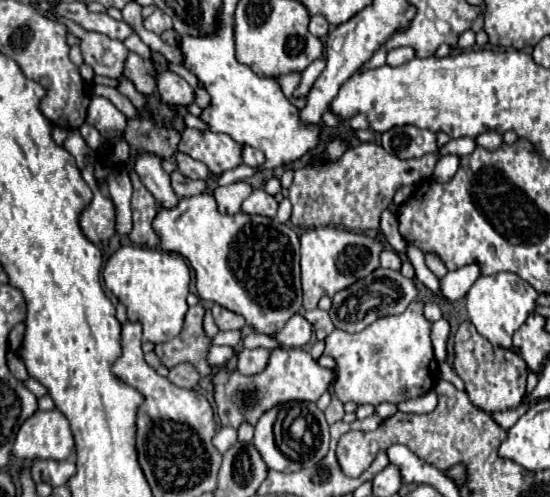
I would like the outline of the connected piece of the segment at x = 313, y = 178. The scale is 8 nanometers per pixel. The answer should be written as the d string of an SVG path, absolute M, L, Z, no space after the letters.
M362 143L362 145L350 147L338 161L328 161L328 163L296 169L294 183L288 189L288 197L294 205L290 221L300 229L312 229L312 227L324 227L324 225L346 227L350 231L352 229L378 229L380 227L380 213L392 205L394 193L404 185L416 185L416 183L428 181L432 177L436 161L438 161L438 151L426 153L424 157L418 157L418 159L404 161L404 159L384 153L384 149L380 149L380 145Z

